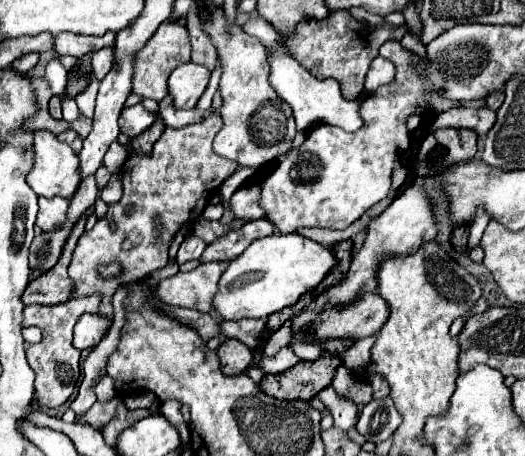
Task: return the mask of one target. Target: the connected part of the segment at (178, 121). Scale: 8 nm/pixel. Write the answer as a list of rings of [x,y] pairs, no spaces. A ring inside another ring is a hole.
[[[166,96],[160,102],[160,116],[166,122],[166,126],[171,128],[181,128],[182,126],[198,122],[212,112],[209,108],[204,114],[200,114],[196,108],[190,110],[177,110],[174,104],[170,104],[170,96]]]

